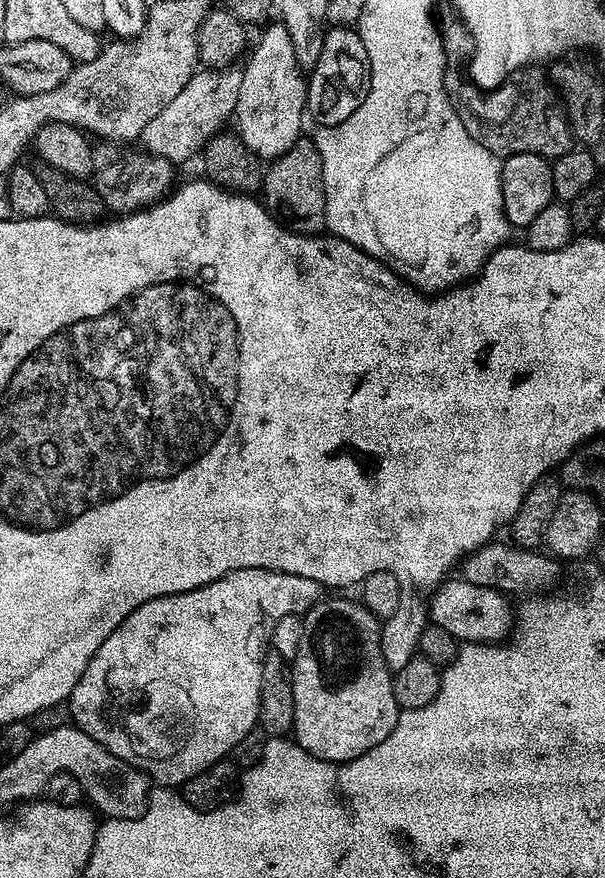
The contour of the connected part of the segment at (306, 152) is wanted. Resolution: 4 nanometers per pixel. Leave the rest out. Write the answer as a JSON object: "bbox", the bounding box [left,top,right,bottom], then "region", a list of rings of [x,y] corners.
{"bbox":[262,139,326,236],"region":[[[315,139],[297,140],[295,146],[267,165],[262,203],[279,224],[301,236],[314,236],[325,231],[326,194],[322,182],[322,158],[316,149]]]}

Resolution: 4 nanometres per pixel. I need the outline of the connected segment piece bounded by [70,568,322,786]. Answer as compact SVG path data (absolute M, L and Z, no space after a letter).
M243 568L234 570L198 590L190 590L173 596L156 596L150 602L138 606L130 615L118 625L98 646L92 661L86 666L82 678L74 686L70 697L70 720L75 727L80 728L96 744L102 745L110 754L122 758L128 764L142 772L147 772L149 777L160 786L183 786L190 778L202 774L211 764L225 759L248 735L252 727L257 727L260 718L260 691L262 690L262 672L264 657L270 648L272 631L278 626L278 618L286 618L293 614L309 612L315 604L322 599L322 586L310 578L302 578L285 572L271 572L265 568Z

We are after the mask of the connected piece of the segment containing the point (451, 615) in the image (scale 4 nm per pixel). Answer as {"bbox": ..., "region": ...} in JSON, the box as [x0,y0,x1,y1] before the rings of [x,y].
{"bbox":[431,578,514,642],"region":[[[462,578],[452,579],[445,579],[431,593],[431,623],[442,626],[442,630],[450,630],[450,634],[460,642],[503,641],[514,624],[514,608],[508,605],[509,597],[495,588],[474,586],[474,582]]]}

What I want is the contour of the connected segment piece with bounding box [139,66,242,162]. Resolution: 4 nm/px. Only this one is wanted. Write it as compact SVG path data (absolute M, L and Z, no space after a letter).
M229 66L223 70L197 70L182 86L182 94L174 102L166 102L162 111L148 123L140 135L139 143L143 151L161 156L173 162L188 160L192 155L203 153L208 139L225 127L233 119L238 102L238 90L242 86L242 71Z

